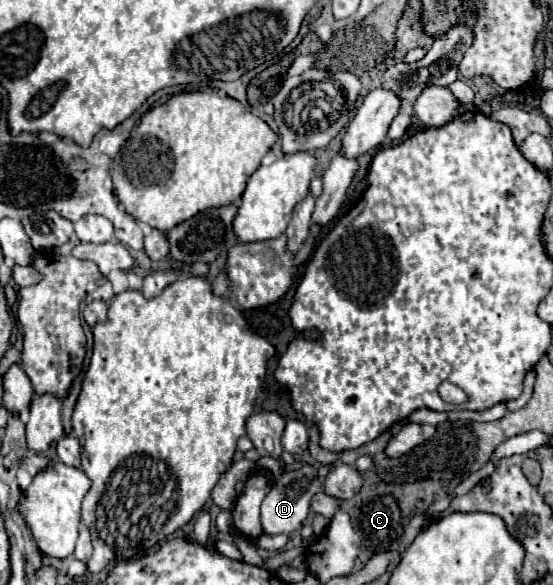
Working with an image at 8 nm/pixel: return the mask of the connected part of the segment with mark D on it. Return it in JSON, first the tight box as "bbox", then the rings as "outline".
{"bbox":[261,465,323,535],"outline":[[[303,465],[295,471],[285,471],[283,475],[275,477],[273,487],[269,491],[269,495],[263,499],[261,505],[261,523],[267,535],[277,535],[277,533],[293,533],[297,529],[301,529],[303,521],[309,515],[309,505],[311,499],[323,491],[323,477],[319,477],[319,465]]]}

